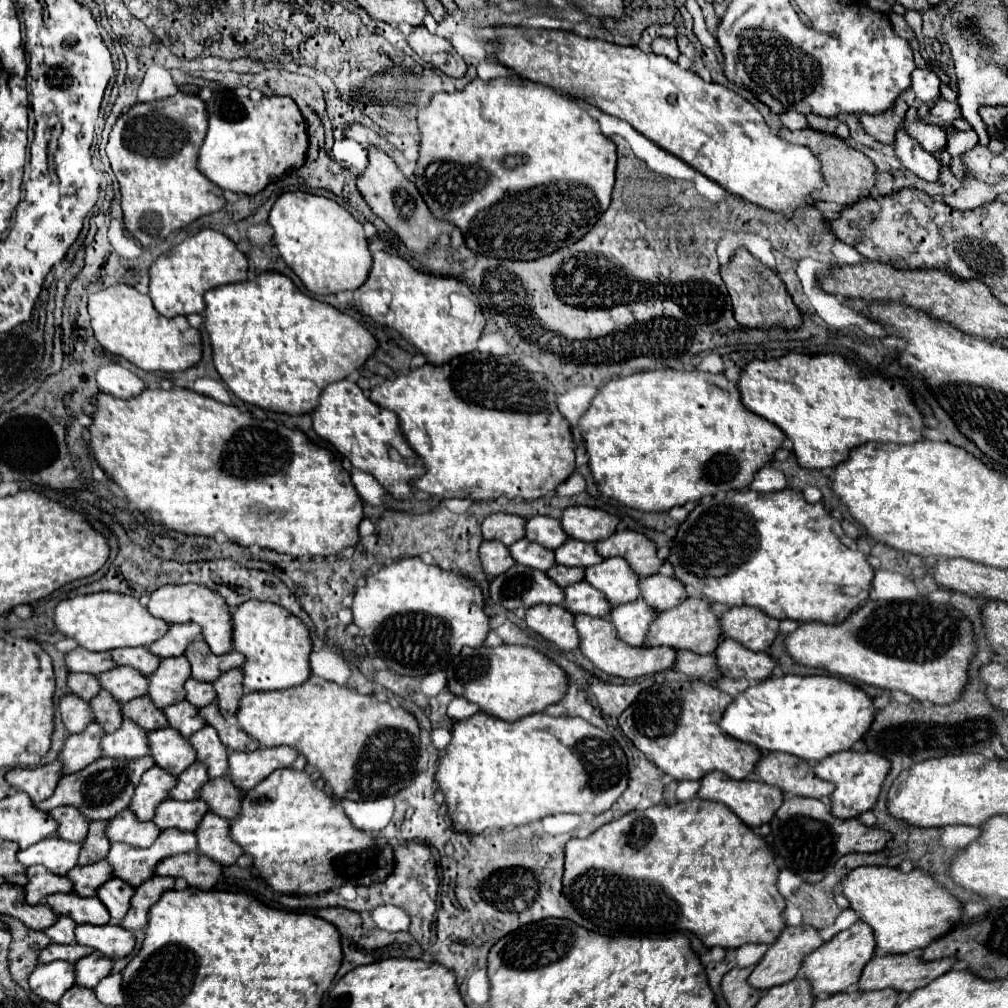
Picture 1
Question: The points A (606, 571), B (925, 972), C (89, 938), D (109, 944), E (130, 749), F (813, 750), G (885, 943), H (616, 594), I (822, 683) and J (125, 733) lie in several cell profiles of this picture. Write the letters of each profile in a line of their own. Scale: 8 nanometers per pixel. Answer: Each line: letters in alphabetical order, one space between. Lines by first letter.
A H
B
C D
E J
F I
G

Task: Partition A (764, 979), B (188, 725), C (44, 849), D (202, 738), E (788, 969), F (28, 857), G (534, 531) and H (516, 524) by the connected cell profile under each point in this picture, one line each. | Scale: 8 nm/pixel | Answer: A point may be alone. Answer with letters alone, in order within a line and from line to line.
A E
B
C F
D
G
H

